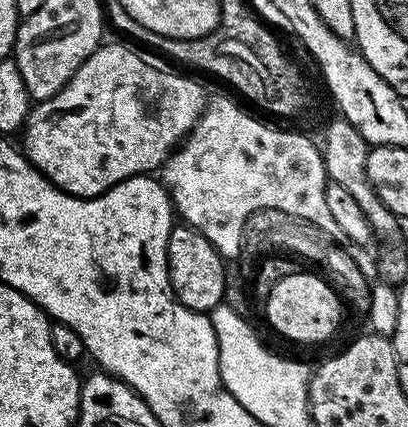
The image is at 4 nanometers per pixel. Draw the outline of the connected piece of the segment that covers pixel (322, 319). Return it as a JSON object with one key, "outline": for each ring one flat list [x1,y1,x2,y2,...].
{"outline":[[299,271,280,279,272,287,271,293,264,300,266,321,280,336,290,341,326,341,337,331,344,305,335,286,325,276,322,277]]}

